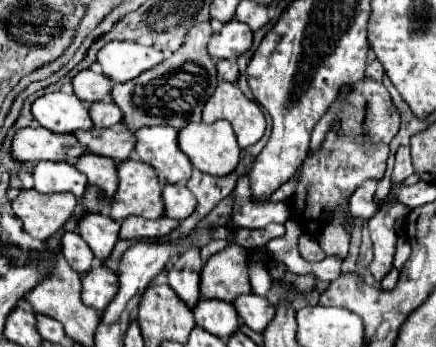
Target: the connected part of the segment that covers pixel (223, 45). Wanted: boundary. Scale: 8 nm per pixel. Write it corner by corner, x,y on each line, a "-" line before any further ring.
232,19
224,23
222,29
212,35
208,51
214,61
220,61
220,59
238,59
250,47
252,47
250,27

